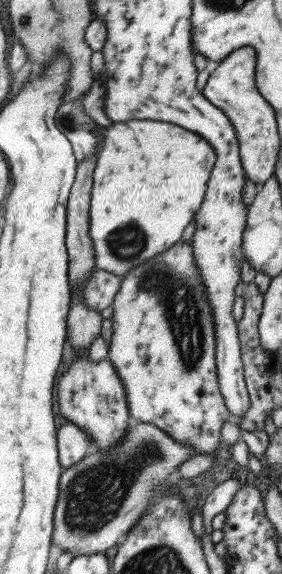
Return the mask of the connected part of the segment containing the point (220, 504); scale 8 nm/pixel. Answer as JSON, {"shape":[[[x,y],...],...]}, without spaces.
{"shape":[[[225,479],[218,483],[205,497],[201,507],[202,526],[207,534],[212,532],[211,520],[213,516],[225,511],[234,494],[241,486],[241,480]]]}

